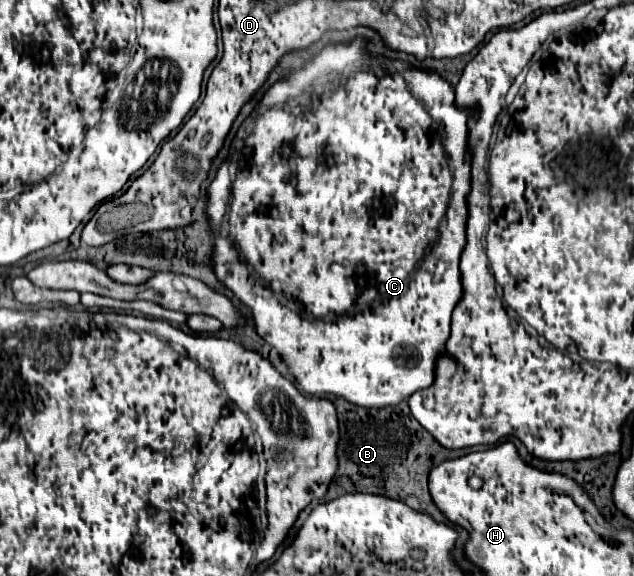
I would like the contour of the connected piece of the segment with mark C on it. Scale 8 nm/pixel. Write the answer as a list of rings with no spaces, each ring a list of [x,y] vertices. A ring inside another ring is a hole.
[[[356,40],[356,42],[352,42],[352,44],[348,44],[348,46],[344,46],[344,44],[338,44],[338,46],[326,46],[326,48],[324,48],[324,50],[322,50],[322,52],[320,52],[320,54],[318,54],[318,56],[316,56],[316,58],[314,58],[314,60],[312,60],[312,62],[308,62],[308,64],[306,64],[306,66],[304,66],[304,68],[300,68],[300,70],[296,70],[296,72],[294,72],[294,74],[289,74],[289,75],[288,75],[288,78],[287,78],[287,77],[286,77],[286,80],[284,80],[284,82],[276,82],[276,84],[274,84],[274,86],[272,86],[272,88],[270,88],[270,90],[268,90],[268,92],[266,92],[266,96],[264,96],[264,98],[262,98],[262,102],[260,102],[260,104],[257,104],[257,105],[256,105],[256,106],[255,106],[255,108],[254,108],[254,114],[252,114],[252,116],[250,116],[250,118],[248,118],[248,120],[250,120],[250,122],[252,122],[252,132],[250,132],[250,136],[248,136],[248,138],[246,138],[246,140],[244,140],[244,148],[242,148],[242,150],[238,150],[238,152],[232,152],[232,154],[230,154],[230,166],[228,166],[228,160],[226,160],[226,162],[224,162],[224,164],[222,164],[222,166],[220,166],[220,170],[218,170],[218,174],[216,174],[216,178],[214,178],[214,182],[212,182],[212,186],[210,186],[210,188],[208,188],[208,216],[210,216],[210,218],[212,218],[212,222],[214,222],[214,224],[216,224],[216,221],[218,221],[218,223],[219,223],[219,224],[216,224],[216,230],[218,230],[218,226],[220,226],[220,225],[221,225],[221,224],[222,224],[222,223],[223,223],[223,221],[224,221],[224,218],[225,218],[225,215],[226,215],[226,212],[227,212],[227,207],[228,207],[228,205],[229,205],[229,202],[230,202],[230,176],[232,176],[232,180],[234,180],[234,188],[232,188],[232,202],[230,202],[230,232],[228,232],[228,237],[226,237],[226,238],[216,238],[216,240],[214,240],[214,272],[216,272],[216,276],[218,276],[218,280],[220,280],[220,282],[222,282],[222,284],[224,284],[224,286],[228,286],[228,288],[230,288],[230,290],[232,290],[232,292],[234,292],[234,294],[236,294],[236,296],[238,296],[238,298],[240,298],[240,300],[242,300],[242,302],[244,302],[244,304],[246,304],[246,306],[250,306],[250,310],[252,310],[252,316],[254,316],[254,322],[256,322],[256,330],[258,330],[258,334],[260,334],[260,336],[262,336],[262,338],[264,338],[264,340],[266,340],[266,342],[268,342],[268,344],[270,344],[270,346],[274,346],[274,348],[276,348],[276,350],[278,350],[278,354],[280,354],[280,356],[282,356],[282,358],[284,358],[284,362],[286,362],[286,366],[288,366],[288,368],[290,368],[290,370],[292,370],[292,374],[294,374],[294,376],[296,376],[296,380],[298,380],[298,382],[300,382],[300,388],[302,388],[302,390],[304,390],[304,392],[310,392],[310,394],[318,394],[318,396],[322,396],[322,394],[336,394],[336,396],[344,396],[344,398],[346,398],[346,400],[348,400],[348,402],[352,402],[352,404],[358,404],[358,406],[364,406],[364,408],[384,408],[384,406],[392,406],[392,404],[398,404],[398,402],[402,402],[402,400],[406,400],[406,398],[408,398],[408,396],[410,396],[410,394],[414,394],[414,392],[416,392],[416,390],[422,390],[422,388],[426,388],[426,386],[430,386],[430,384],[432,384],[432,382],[434,382],[434,364],[436,364],[436,358],[438,358],[438,356],[440,356],[440,354],[442,354],[442,352],[444,352],[444,344],[446,344],[446,340],[448,340],[448,334],[450,334],[450,316],[452,316],[452,310],[454,310],[454,306],[456,306],[456,304],[458,304],[458,300],[460,300],[460,298],[462,298],[462,284],[460,284],[460,270],[458,270],[458,262],[460,262],[460,252],[462,252],[462,248],[464,248],[464,244],[466,244],[466,214],[468,214],[468,208],[466,208],[466,196],[468,196],[468,192],[470,192],[470,160],[468,160],[468,114],[466,114],[466,112],[462,112],[462,110],[458,110],[458,108],[456,108],[456,106],[454,106],[454,90],[452,90],[452,86],[450,86],[450,84],[448,84],[448,82],[446,82],[446,80],[442,80],[442,78],[440,78],[440,76],[438,76],[438,74],[434,74],[434,72],[420,72],[420,70],[416,70],[416,68],[412,68],[412,66],[410,66],[410,64],[406,64],[406,62],[400,62],[400,60],[394,60],[394,62],[392,62],[392,60],[386,60],[386,58],[380,58],[380,62],[378,62],[378,60],[364,60],[364,58],[362,58],[362,42],[360,42],[360,40]],[[432,120],[438,120],[438,124],[442,124],[442,144],[438,144],[438,136],[436,136],[436,128],[434,128],[434,122],[432,122]],[[446,156],[448,156],[448,160],[450,160],[450,172],[454,172],[454,168],[462,168],[462,172],[454,172],[454,188],[452,188],[452,194],[450,194],[450,186],[452,186],[452,174],[450,174],[450,172],[448,172],[448,164],[446,164]]]

